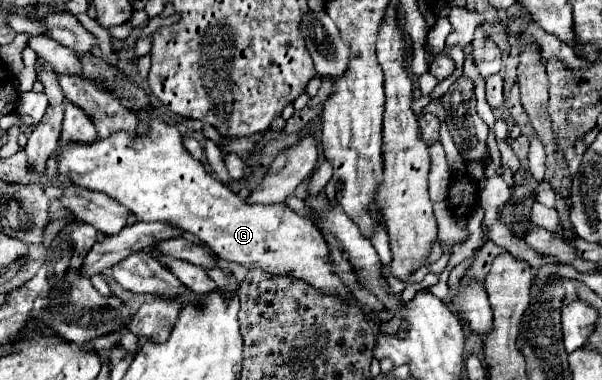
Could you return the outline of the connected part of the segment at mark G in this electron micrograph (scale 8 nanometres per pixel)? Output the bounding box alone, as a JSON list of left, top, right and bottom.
[55,118,353,302]

